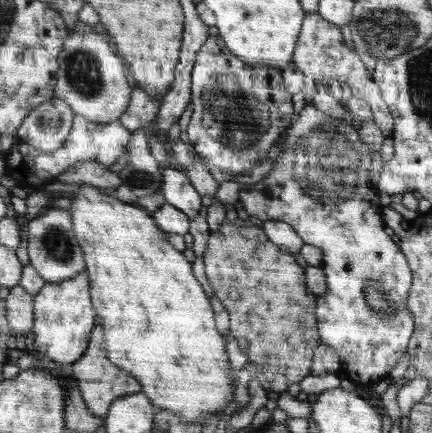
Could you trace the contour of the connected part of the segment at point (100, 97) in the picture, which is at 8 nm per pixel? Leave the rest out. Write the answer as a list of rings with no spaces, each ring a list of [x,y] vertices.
[[[69,33],[64,39],[62,50],[58,53],[58,71],[56,71],[56,85],[54,85],[54,98],[68,104],[74,116],[79,115],[90,122],[111,123],[119,121],[122,114],[128,109],[132,100],[133,88],[128,84],[128,76],[124,70],[122,58],[110,48],[102,34]]]

